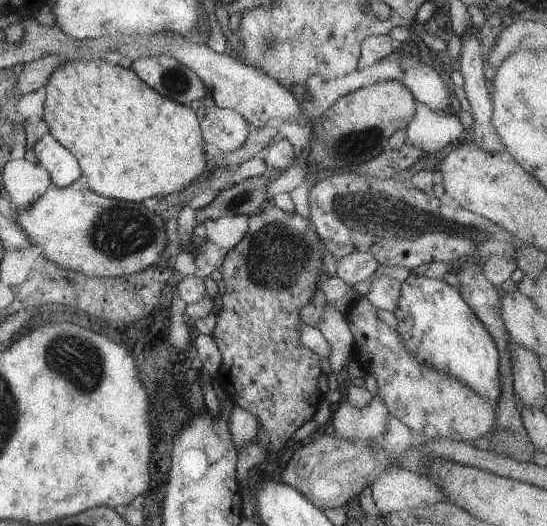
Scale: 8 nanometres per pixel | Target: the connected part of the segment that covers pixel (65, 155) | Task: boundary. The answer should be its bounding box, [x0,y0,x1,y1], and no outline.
[34,132,82,187]

